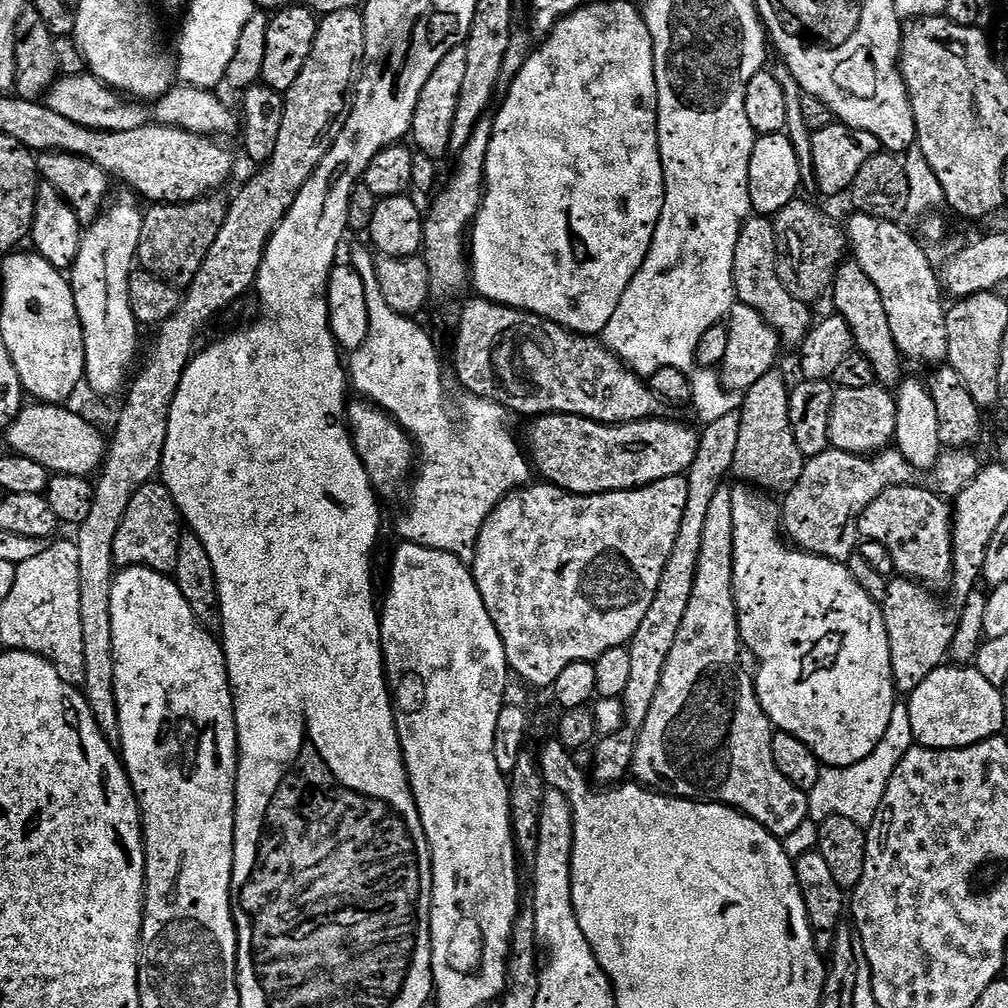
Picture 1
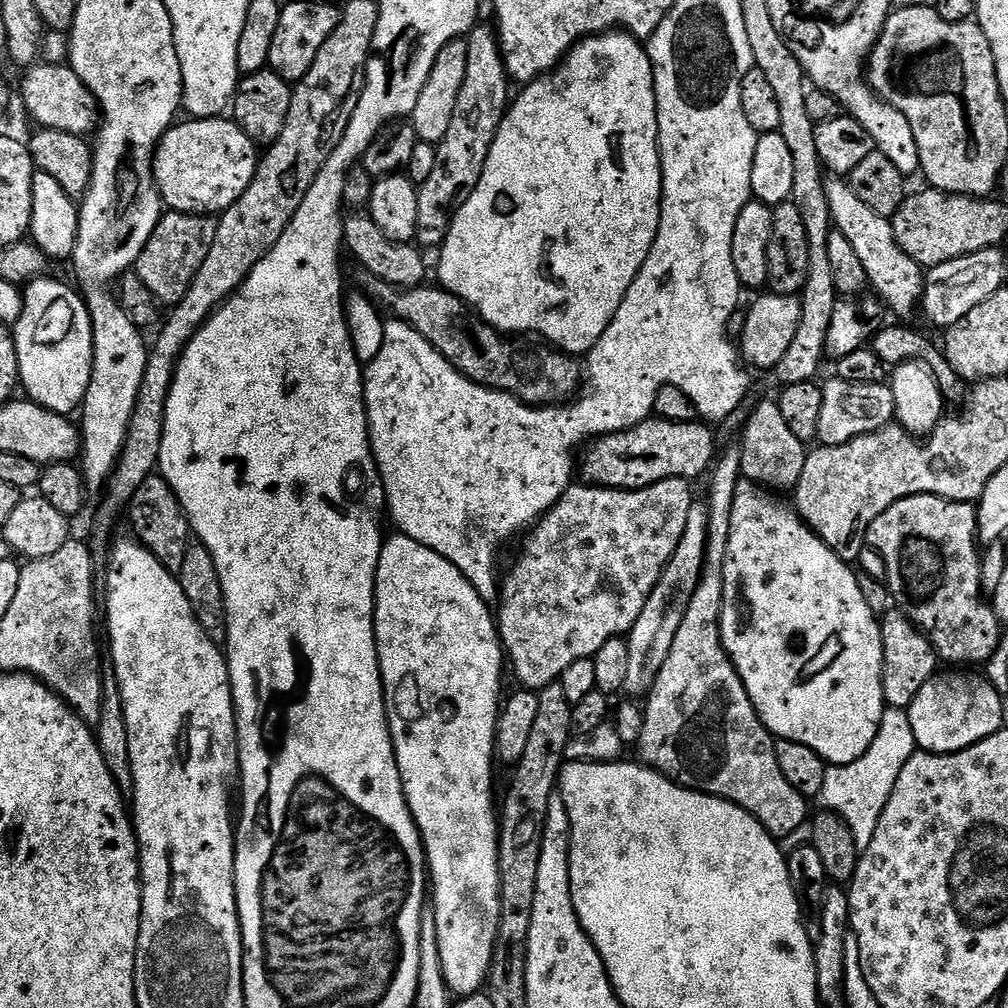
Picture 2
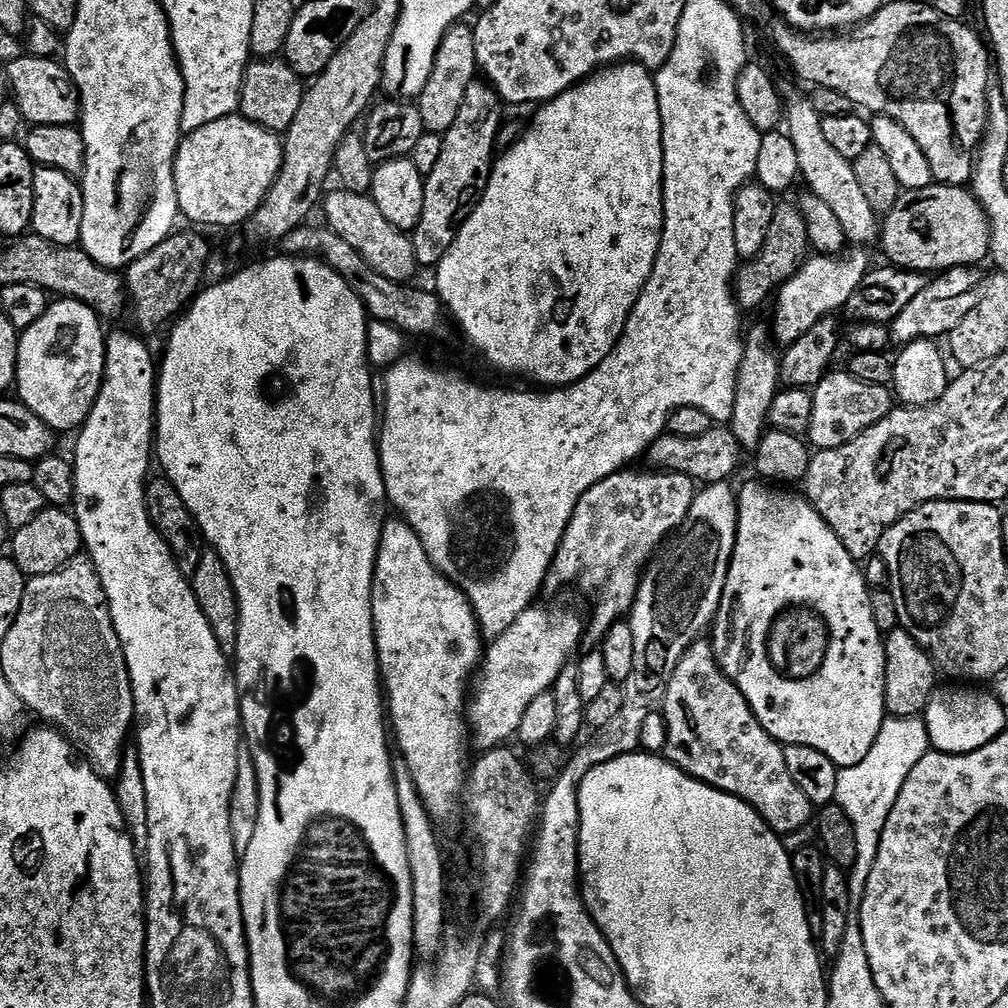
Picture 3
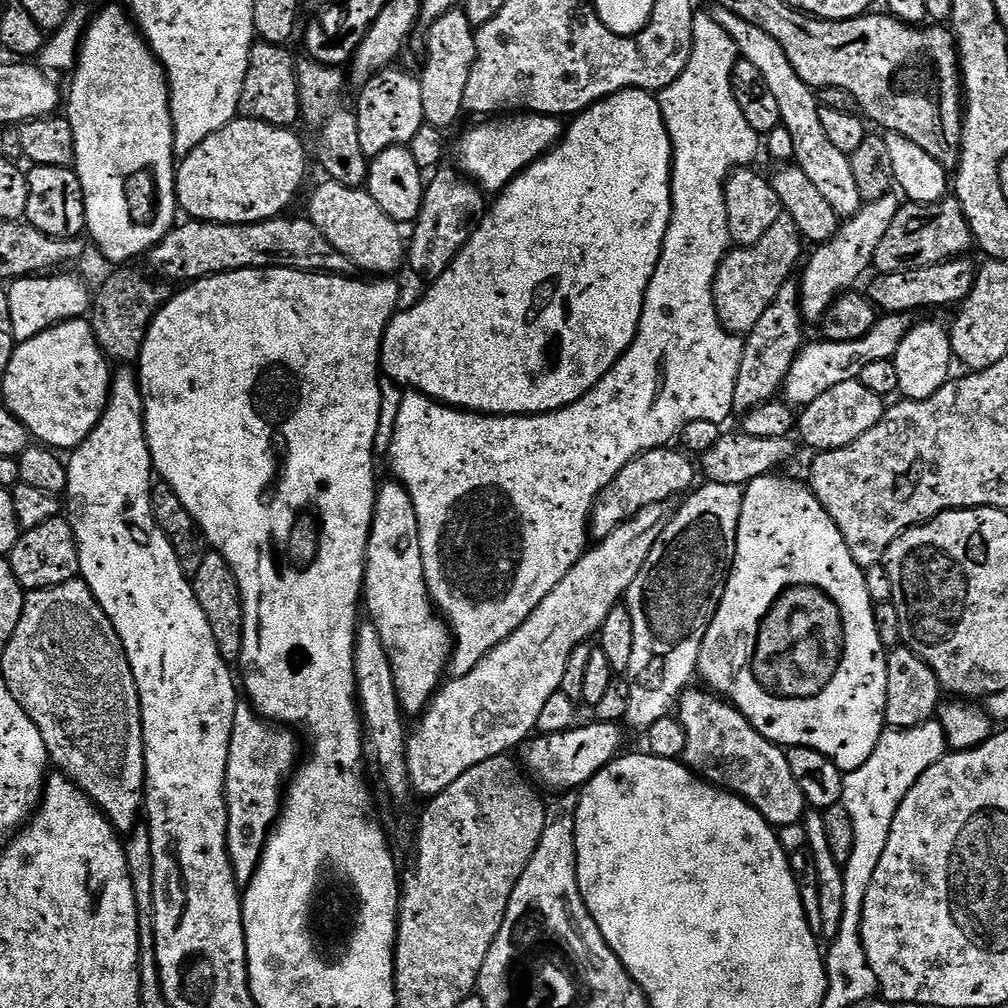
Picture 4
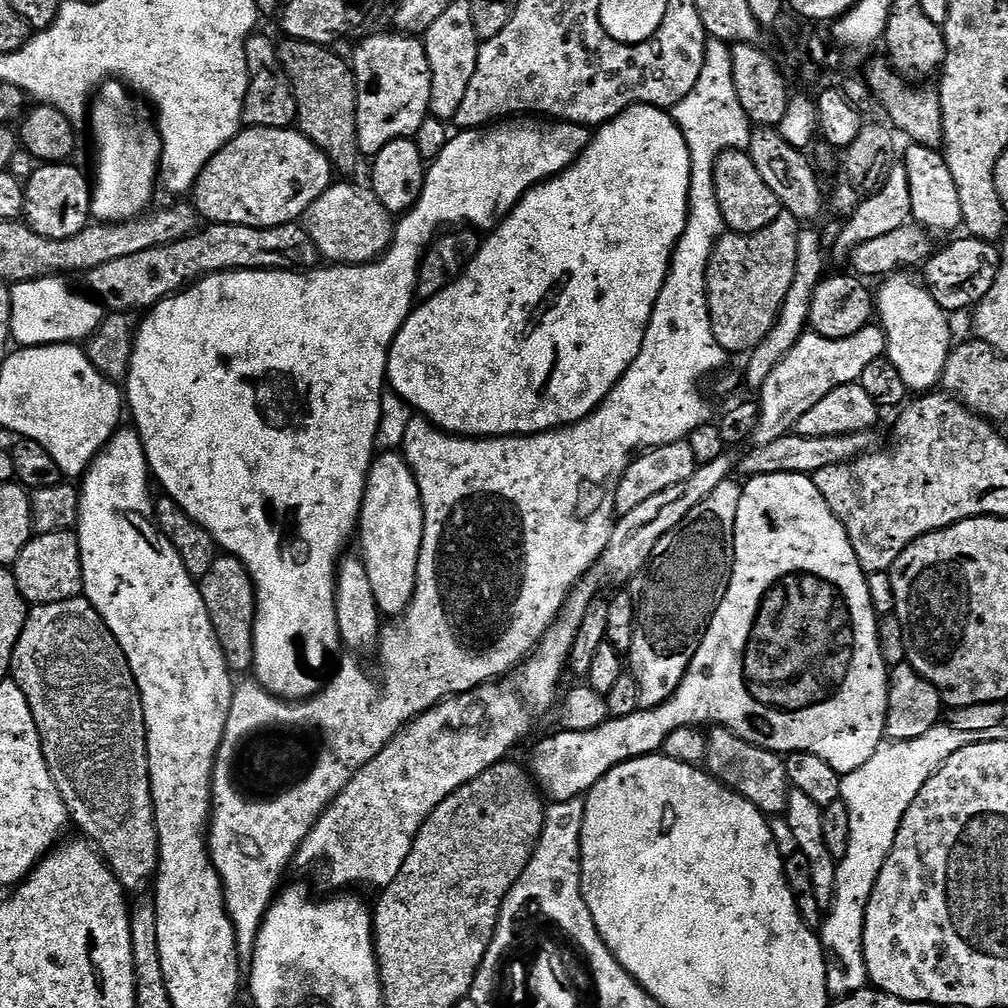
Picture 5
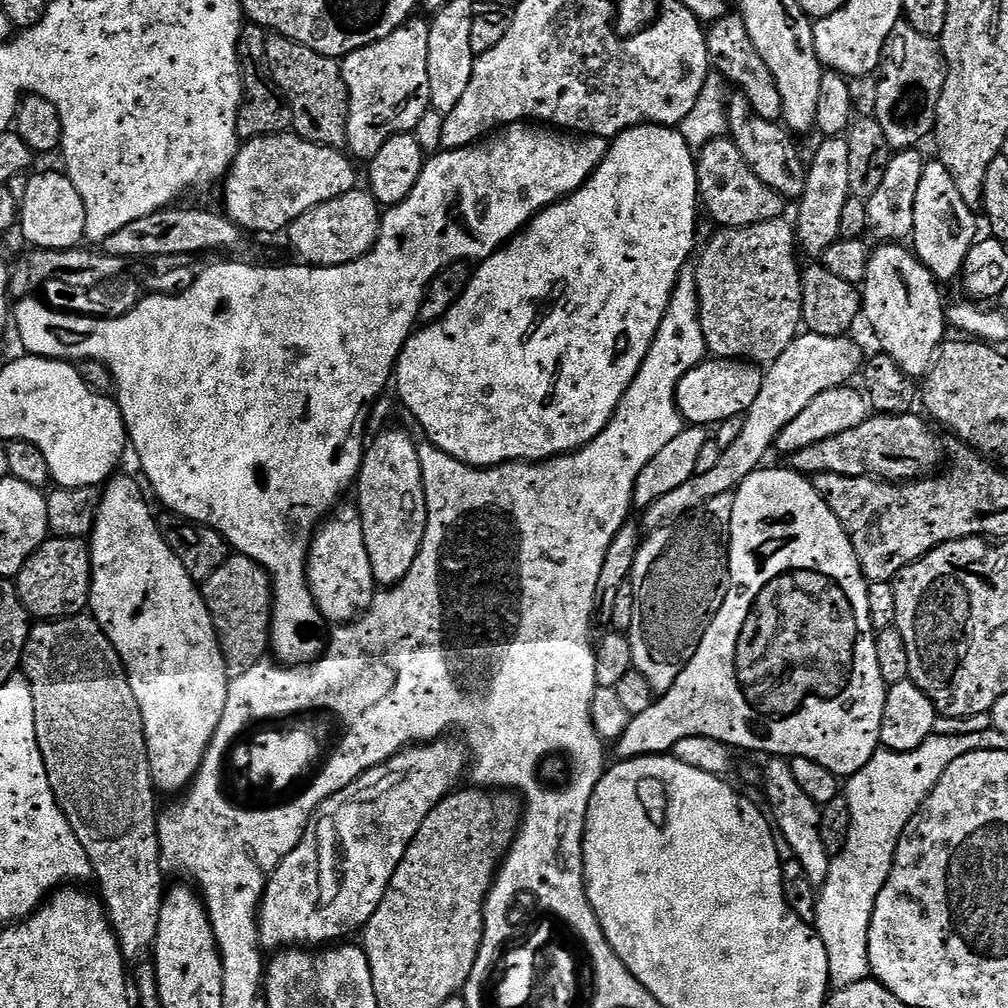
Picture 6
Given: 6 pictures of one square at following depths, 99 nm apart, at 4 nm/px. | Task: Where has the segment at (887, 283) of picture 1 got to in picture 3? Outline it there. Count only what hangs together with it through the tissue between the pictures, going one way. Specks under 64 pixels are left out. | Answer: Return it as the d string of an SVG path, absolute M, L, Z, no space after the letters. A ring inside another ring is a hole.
M807 95L787 97L782 124L790 142L794 142L803 183L808 183L805 184L807 191L818 194L818 198L822 198L822 202L830 206L838 222L842 222L842 230L853 245L875 245L878 240L878 214L862 195L858 178L854 178L852 161L835 153L830 147L830 142L826 142L826 138L822 135L821 119Z

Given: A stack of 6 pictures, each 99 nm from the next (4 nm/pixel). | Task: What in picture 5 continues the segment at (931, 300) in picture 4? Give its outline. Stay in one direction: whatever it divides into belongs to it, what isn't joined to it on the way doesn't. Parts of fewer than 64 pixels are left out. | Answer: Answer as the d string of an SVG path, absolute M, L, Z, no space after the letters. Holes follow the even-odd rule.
M963 239L954 241L949 248L944 248L941 252L939 249L922 268L923 283L932 293L934 302L938 302L938 306L949 314L964 312L967 308L968 311L975 309L976 305L982 302L982 298L990 294L990 288L994 286L1000 269L1001 249L995 243Z

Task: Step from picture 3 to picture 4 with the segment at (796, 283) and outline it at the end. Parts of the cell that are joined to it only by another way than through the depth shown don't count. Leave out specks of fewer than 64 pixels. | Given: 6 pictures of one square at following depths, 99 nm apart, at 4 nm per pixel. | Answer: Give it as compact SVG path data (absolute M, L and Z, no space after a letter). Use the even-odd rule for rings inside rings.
M895 191L887 192L882 198L861 203L856 215L845 219L840 229L825 244L819 245L816 252L803 265L804 277L799 277L800 314L805 321L818 322L830 310L830 306L843 292L849 291L852 284L867 268L870 268L876 253L878 242L882 242L886 230L890 230L890 222L894 222L894 214L902 206L902 200Z

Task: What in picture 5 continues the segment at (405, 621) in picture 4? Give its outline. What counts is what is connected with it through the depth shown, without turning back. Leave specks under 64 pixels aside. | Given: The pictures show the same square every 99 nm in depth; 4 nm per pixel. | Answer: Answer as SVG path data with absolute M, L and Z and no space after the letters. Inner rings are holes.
M399 451L382 452L373 459L372 469L368 471L368 488L360 507L358 540L360 536L359 551L366 574L370 574L374 602L378 602L385 617L396 618L408 609L416 589L416 571L424 537L424 503L418 482L403 455Z

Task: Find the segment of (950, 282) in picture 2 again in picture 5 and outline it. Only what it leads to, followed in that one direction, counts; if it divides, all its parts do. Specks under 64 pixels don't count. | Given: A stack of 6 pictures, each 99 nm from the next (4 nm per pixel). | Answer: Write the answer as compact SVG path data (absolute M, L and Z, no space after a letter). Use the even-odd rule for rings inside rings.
M869 326L858 330L858 334L850 338L837 340L809 331L794 346L794 350L790 350L790 354L774 366L774 374L766 378L758 391L760 418L758 426L752 431L751 443L769 444L789 435L795 429L798 418L802 418L810 406L818 406L818 402L822 402L822 398L838 386L857 383L866 366L883 357L885 352L886 333L879 326Z

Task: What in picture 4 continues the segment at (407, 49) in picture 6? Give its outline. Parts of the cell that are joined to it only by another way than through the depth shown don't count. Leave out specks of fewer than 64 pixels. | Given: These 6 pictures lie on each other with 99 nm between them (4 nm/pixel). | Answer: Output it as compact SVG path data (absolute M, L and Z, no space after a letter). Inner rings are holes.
M400 66L385 68L384 71L370 77L359 89L360 97L354 103L356 121L358 122L358 138L362 141L362 150L365 156L371 158L382 154L391 148L399 148L408 145L418 134L418 130L424 125L422 114L422 86L415 75L403 72Z

